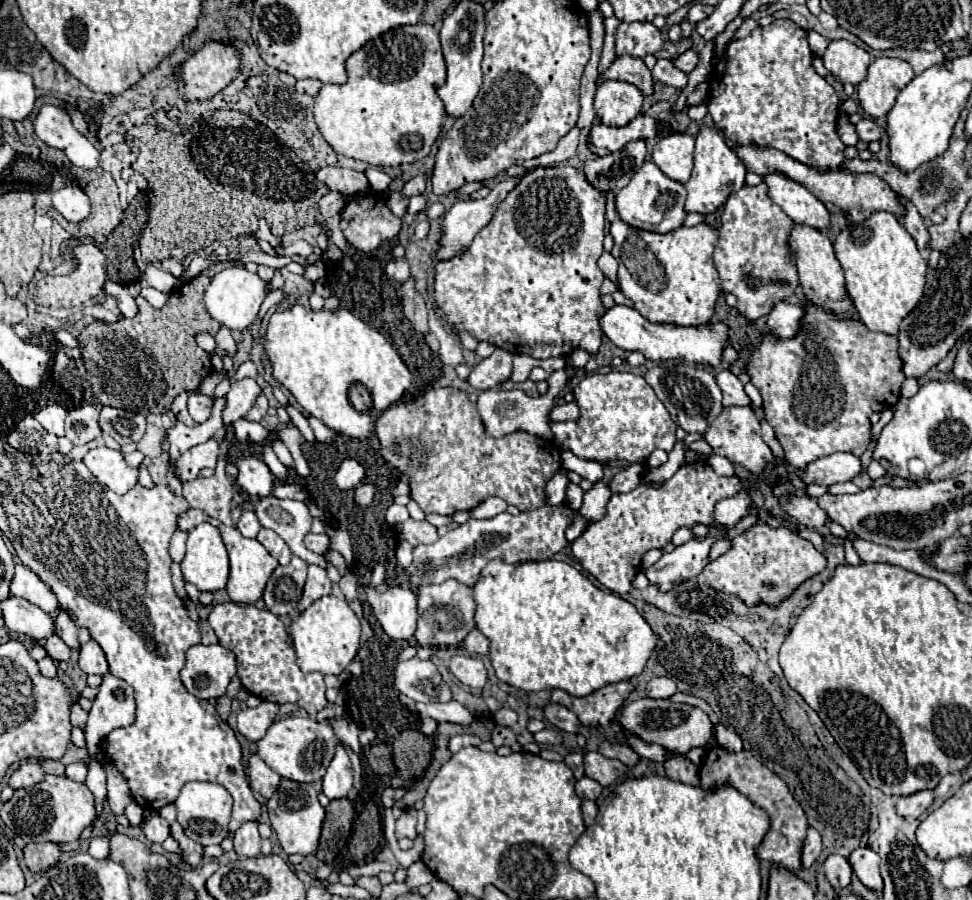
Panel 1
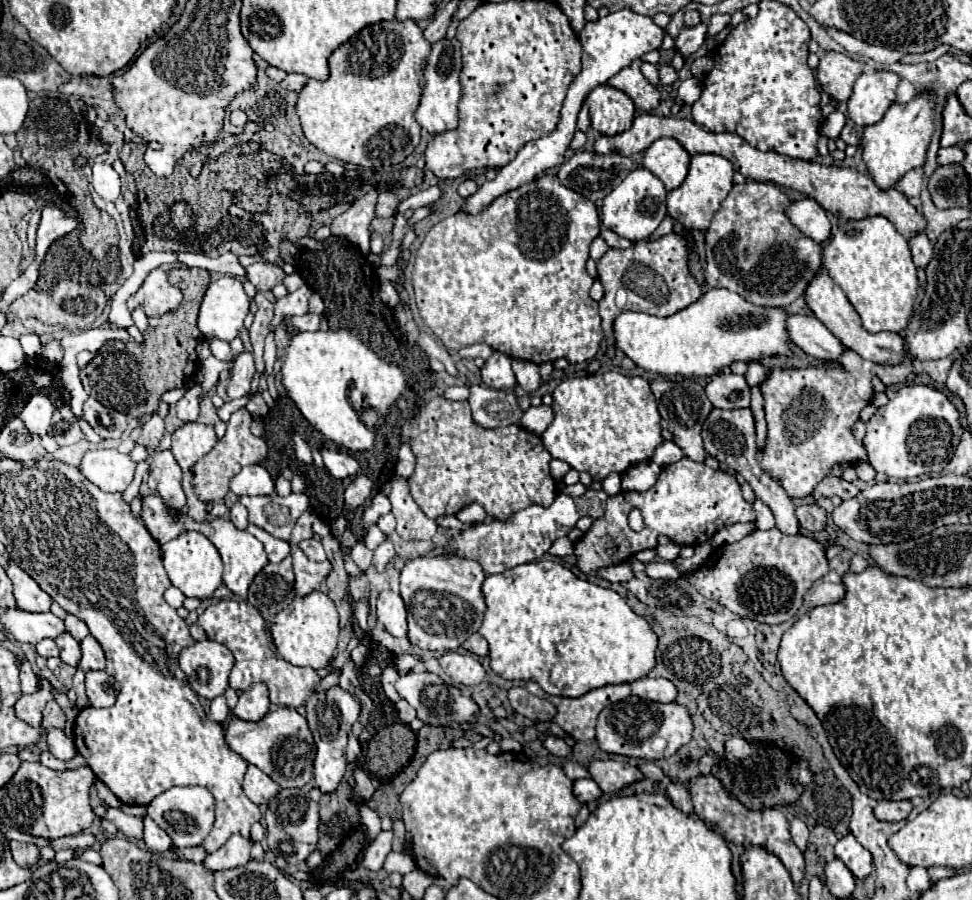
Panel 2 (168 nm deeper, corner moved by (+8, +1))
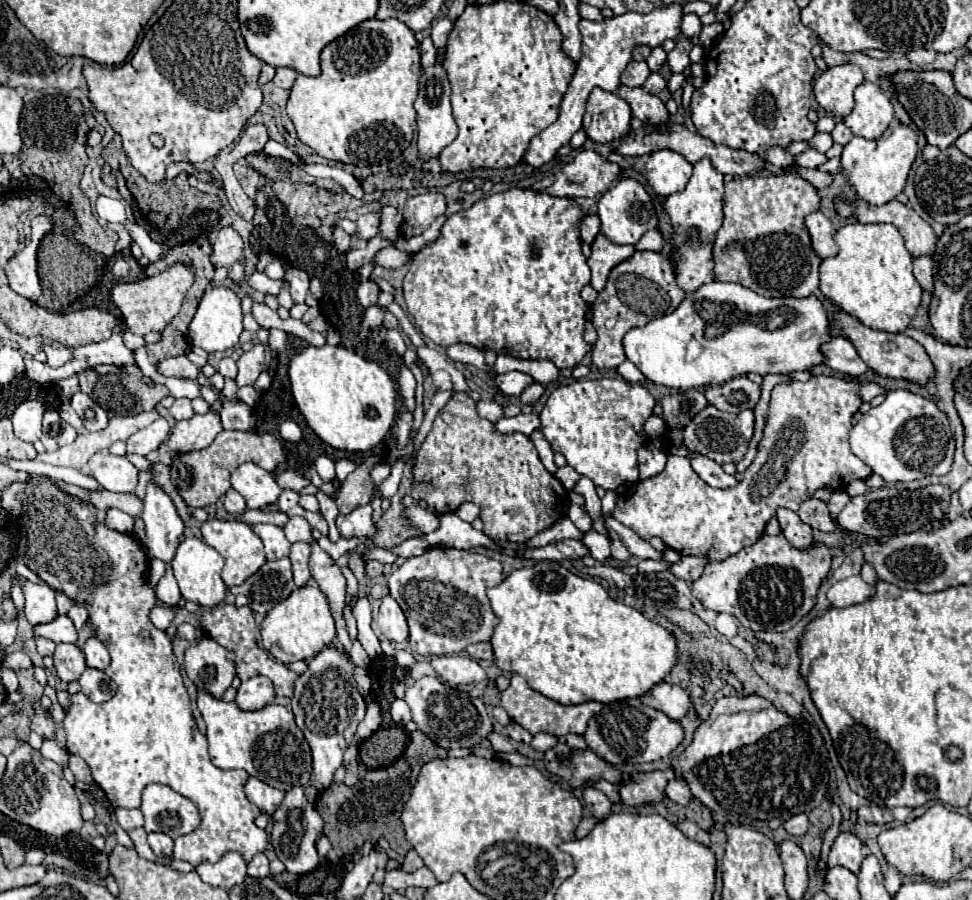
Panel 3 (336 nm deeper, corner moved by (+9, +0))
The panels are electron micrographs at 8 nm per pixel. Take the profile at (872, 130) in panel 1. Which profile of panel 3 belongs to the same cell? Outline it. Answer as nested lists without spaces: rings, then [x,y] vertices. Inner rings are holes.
[[[837,120],[837,126],[835,126],[835,130],[831,132],[831,136],[833,136],[833,142],[837,142],[837,144],[841,144],[841,146],[845,146],[845,144],[853,138],[851,130],[849,130],[841,120]]]

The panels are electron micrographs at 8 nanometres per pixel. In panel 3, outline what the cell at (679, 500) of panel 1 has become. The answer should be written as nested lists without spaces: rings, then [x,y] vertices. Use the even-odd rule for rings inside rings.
[[[811,376],[811,380],[807,382],[791,380],[777,384],[771,392],[769,414],[757,456],[753,464],[747,468],[745,478],[735,488],[711,488],[695,474],[685,456],[669,454],[667,466],[661,474],[647,480],[639,480],[637,484],[629,486],[623,494],[619,494],[611,516],[621,524],[629,526],[647,542],[653,536],[659,536],[665,542],[665,546],[677,550],[681,556],[709,554],[711,560],[721,560],[729,554],[737,554],[741,548],[751,546],[759,540],[759,536],[765,530],[765,524],[775,516],[777,506],[785,506],[797,512],[799,506],[805,500],[809,500],[817,488],[831,486],[833,490],[845,490],[851,480],[865,480],[867,476],[871,476],[871,468],[865,462],[861,462],[849,448],[851,418],[859,410],[859,406],[861,398],[857,382],[845,382],[833,376]]]

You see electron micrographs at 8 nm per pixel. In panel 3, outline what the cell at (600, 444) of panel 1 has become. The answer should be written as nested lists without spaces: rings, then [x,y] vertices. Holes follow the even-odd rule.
[[[623,378],[617,380],[577,380],[569,386],[559,386],[541,410],[541,432],[545,440],[551,444],[553,452],[561,452],[567,458],[567,464],[573,466],[579,474],[591,478],[595,486],[603,490],[615,490],[627,480],[637,480],[637,450],[647,442],[647,432],[643,430],[645,420],[653,414],[655,398],[637,382],[625,382]]]

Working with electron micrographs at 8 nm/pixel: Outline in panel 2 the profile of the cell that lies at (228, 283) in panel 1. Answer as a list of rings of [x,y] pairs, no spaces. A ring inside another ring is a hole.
[[[220,277],[210,283],[198,315],[198,329],[206,341],[222,339],[232,341],[238,337],[250,301],[238,277]]]

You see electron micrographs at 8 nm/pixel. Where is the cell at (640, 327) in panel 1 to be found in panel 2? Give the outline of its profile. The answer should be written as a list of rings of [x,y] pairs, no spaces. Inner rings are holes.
[[[722,287],[708,289],[696,303],[670,317],[624,311],[614,321],[618,349],[638,367],[656,375],[712,377],[734,361],[758,361],[772,355],[792,355],[790,335],[786,333],[786,309],[760,307],[738,293]]]

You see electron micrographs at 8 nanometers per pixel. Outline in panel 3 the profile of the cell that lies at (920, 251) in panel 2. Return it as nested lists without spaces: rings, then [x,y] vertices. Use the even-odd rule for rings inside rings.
[[[917,256],[917,258],[913,258],[915,278],[921,284],[921,288],[927,290],[927,292],[933,290],[933,274],[931,274],[931,268],[933,268],[931,256]]]

